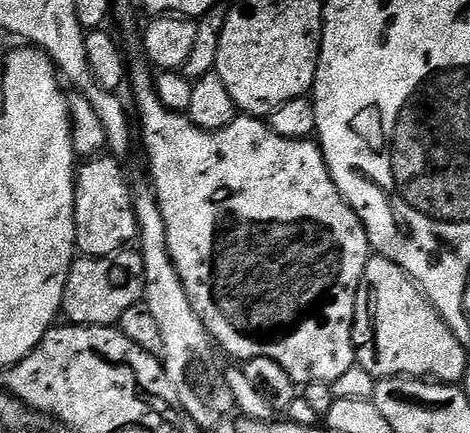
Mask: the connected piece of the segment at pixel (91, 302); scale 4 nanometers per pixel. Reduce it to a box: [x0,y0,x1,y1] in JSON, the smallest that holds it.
[62,251,146,326]

